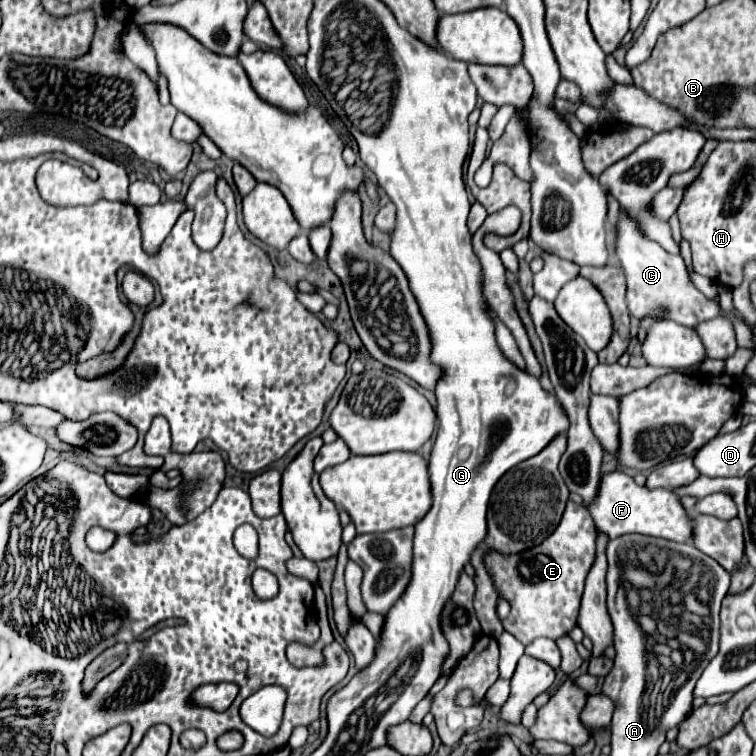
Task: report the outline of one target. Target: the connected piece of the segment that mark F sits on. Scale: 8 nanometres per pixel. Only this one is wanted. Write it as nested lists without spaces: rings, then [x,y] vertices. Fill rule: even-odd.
[[[622,471],[602,473],[598,495],[592,503],[586,505],[596,529],[604,533],[608,539],[616,539],[628,533],[640,533],[650,537],[662,537],[678,543],[692,541],[692,525],[690,517],[680,505],[680,499],[670,489],[648,489],[634,483],[634,479]]]

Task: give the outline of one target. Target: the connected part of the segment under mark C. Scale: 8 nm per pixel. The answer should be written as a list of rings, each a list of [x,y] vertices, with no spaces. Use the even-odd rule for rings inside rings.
[[[620,211],[620,219],[616,225],[614,253],[626,275],[626,301],[630,313],[636,319],[648,313],[656,313],[660,309],[668,311],[668,319],[686,327],[696,327],[706,319],[720,317],[720,305],[712,299],[706,299],[698,289],[694,289],[688,279],[684,279],[684,259],[680,255],[664,251],[652,239],[646,239],[646,235],[638,231],[638,223],[634,223],[634,219],[626,215],[626,211]]]

